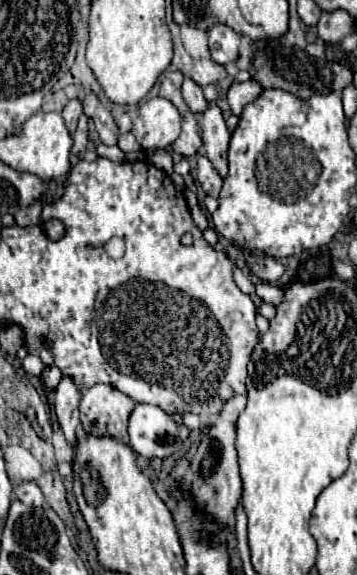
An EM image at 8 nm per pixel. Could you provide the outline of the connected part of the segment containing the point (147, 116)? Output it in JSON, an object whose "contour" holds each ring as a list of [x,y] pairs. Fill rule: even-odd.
{"contour":[[[151,98],[139,108],[139,116],[133,120],[133,134],[137,136],[143,150],[149,154],[153,148],[167,148],[181,132],[181,116],[177,108],[165,98]]]}

